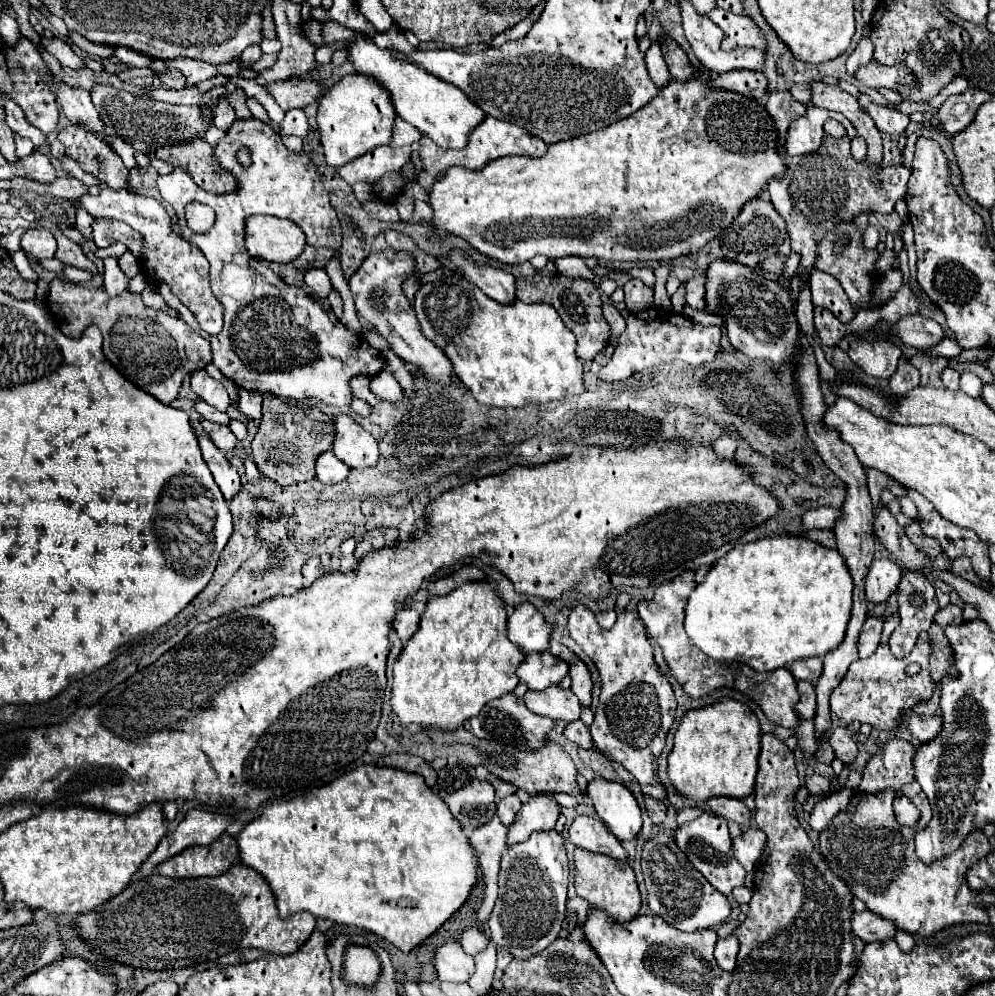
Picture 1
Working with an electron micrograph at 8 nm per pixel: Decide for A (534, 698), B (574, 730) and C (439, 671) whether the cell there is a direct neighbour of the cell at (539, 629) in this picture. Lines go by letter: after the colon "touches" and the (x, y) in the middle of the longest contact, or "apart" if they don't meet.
A: apart
B: apart
C: touches (510, 639)

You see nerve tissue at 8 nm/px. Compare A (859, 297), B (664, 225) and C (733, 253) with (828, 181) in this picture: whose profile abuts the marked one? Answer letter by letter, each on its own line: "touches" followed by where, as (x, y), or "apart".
A: touches (820, 239)
B: touches (779, 178)
C: touches (780, 214)

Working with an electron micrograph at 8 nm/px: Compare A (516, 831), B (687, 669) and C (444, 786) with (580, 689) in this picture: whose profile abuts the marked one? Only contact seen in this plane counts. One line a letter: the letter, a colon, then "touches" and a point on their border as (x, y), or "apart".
A: apart
B: apart
C: apart

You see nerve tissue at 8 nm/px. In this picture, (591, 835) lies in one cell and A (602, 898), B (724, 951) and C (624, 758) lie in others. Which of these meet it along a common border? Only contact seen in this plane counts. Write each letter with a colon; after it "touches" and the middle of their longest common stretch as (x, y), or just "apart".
A: touches (601, 853)
B: apart
C: apart

